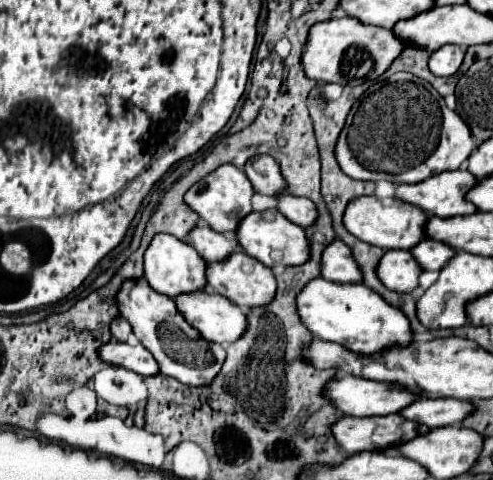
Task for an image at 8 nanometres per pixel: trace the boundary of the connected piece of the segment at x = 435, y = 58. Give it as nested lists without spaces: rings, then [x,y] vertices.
[[[445,45],[439,51],[431,53],[429,59],[429,69],[433,75],[439,77],[451,77],[459,71],[461,63],[465,57],[465,49],[461,49],[459,45]]]

